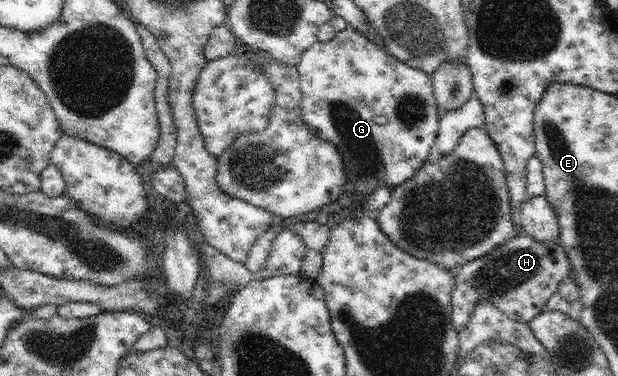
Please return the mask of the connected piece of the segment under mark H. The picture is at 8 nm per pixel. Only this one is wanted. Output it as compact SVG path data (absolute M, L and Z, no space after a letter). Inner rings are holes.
M524 235L515 237L454 272L454 287L450 292L453 328L460 333L466 327L474 306L481 299L499 307L511 320L528 324L529 321L543 312L547 299L558 290L558 286L563 281L572 278L572 272L572 264L558 238L557 241L538 241Z

